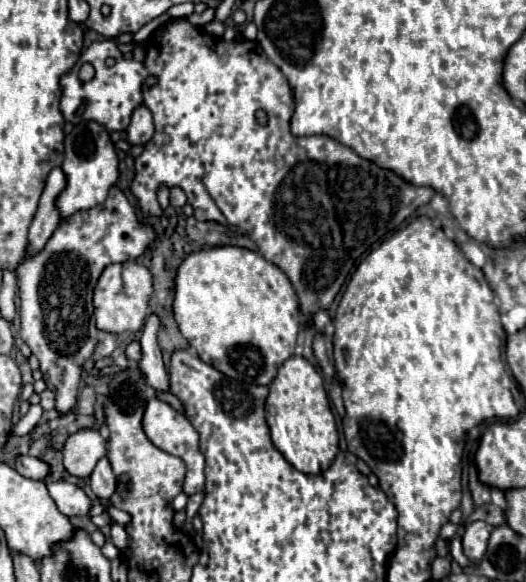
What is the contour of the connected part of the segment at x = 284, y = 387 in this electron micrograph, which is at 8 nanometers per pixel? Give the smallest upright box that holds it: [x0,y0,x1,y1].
[265,356,339,474]

